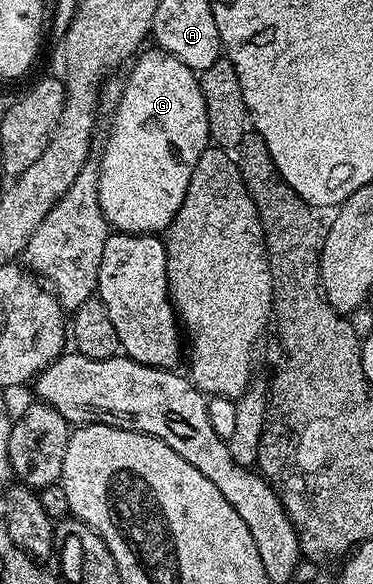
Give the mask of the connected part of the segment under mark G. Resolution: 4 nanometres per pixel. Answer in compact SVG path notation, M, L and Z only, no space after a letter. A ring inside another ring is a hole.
M150 47L139 52L130 67L130 78L122 89L110 138L102 149L102 169L97 170L98 198L106 224L111 230L131 235L158 235L172 223L176 211L180 211L192 171L196 171L196 159L200 159L202 152L211 144L208 111L200 91L199 74L180 63L176 55Z

